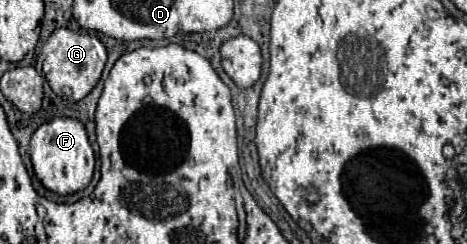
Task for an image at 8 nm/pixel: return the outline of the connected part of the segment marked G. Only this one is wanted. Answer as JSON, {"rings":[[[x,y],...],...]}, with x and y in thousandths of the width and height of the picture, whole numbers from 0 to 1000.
{"rings":[[[118,119],[109,152],[92,176],[92,307],[109,365],[131,389],[135,357],[152,357],[156,389],[152,414],[173,414],[182,389],[195,381],[195,365],[216,324],[216,299],[229,258],[229,201],[225,184],[191,135],[165,135],[152,119]]]}

